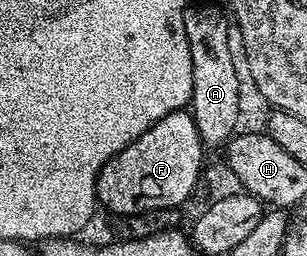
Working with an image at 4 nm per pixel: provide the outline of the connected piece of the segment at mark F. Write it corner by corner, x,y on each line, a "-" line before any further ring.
186,109
173,112
137,136
133,144
121,148
99,169
95,185
98,205
112,210
115,216
182,207
196,193
195,185
200,185
205,170
203,154
205,147
192,115

